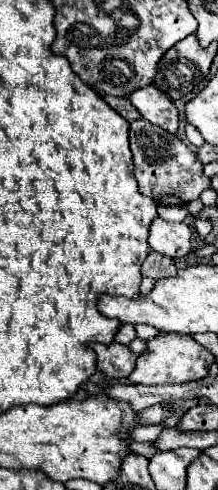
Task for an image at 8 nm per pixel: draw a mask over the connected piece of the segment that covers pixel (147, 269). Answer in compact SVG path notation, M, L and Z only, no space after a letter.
M149 252L143 266L141 266L141 274L149 276L153 280L157 278L167 278L167 276L175 276L177 274L177 266L171 258L167 258L165 254L157 254L157 252Z

